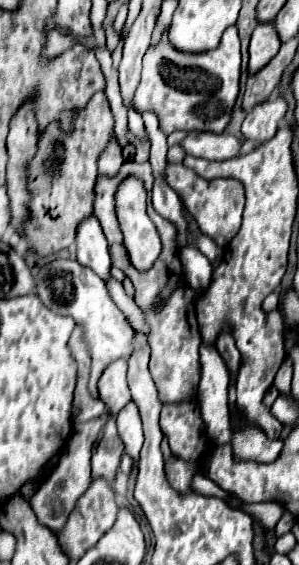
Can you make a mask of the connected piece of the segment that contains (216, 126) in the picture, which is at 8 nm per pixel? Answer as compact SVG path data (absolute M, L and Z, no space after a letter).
M229 27L223 33L221 45L205 55L183 55L171 49L165 31L161 43L149 49L143 59L143 75L135 89L133 103L137 111L155 113L165 135L177 129L223 133L231 121L233 105L239 95L239 75L241 51L237 27Z

